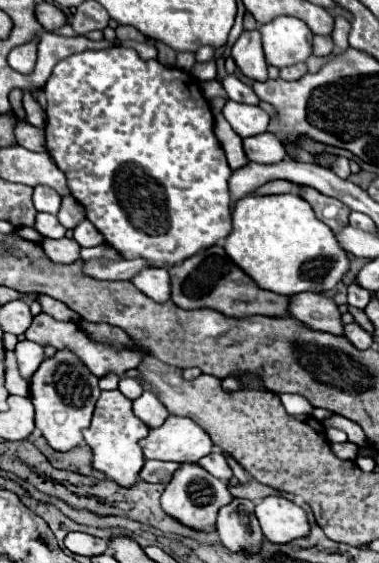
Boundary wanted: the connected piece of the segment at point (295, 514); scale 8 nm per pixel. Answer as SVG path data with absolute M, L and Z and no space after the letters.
M269 496L255 508L255 516L263 528L263 534L273 544L289 544L297 538L305 538L311 532L307 514L297 504L283 496Z

